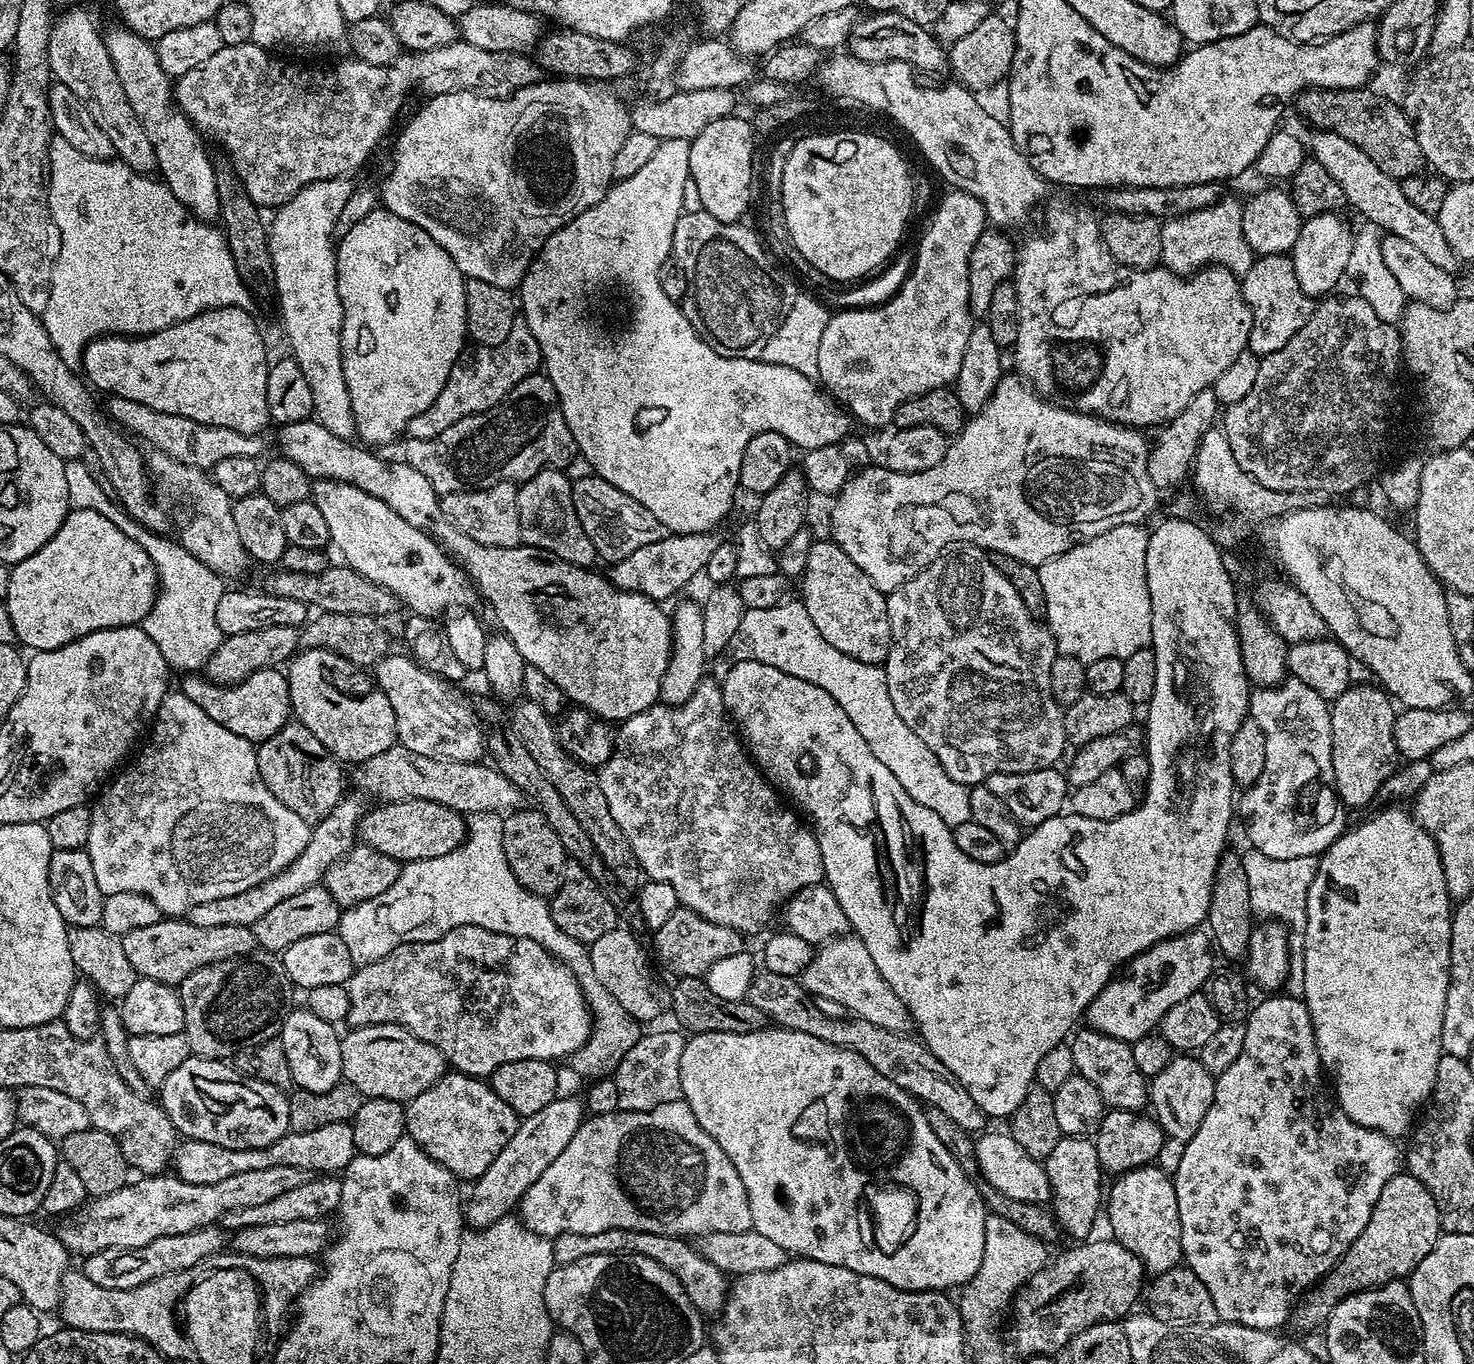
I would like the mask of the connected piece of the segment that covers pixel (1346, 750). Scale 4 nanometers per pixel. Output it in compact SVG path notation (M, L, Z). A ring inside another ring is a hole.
M1353 683L1330 704L1334 782L1340 802L1348 810L1364 808L1376 795L1381 795L1384 783L1398 767L1398 753L1394 742L1397 709L1392 697L1383 687L1372 684Z

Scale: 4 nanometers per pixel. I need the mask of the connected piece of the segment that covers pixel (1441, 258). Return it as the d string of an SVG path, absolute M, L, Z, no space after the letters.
M1319 130L1313 131L1311 134L1313 135L1312 148L1310 144L1311 155L1318 162L1322 162L1322 166L1330 173L1330 178L1334 178L1334 182L1338 182L1338 186L1342 186L1345 201L1349 205L1353 204L1368 219L1365 221L1369 225L1379 228L1381 233L1389 236L1406 238L1406 242L1411 242L1429 262L1434 262L1434 266L1440 266L1442 270L1451 273L1457 271L1458 261L1454 250L1450 250L1450 242L1446 242L1446 236L1442 234L1442 226L1434 216L1418 210L1418 206L1414 206L1414 202L1410 202L1410 198L1406 198L1406 194L1402 194L1399 180L1396 180L1393 176L1382 174L1382 170L1378 170L1378 166L1374 166L1374 162L1370 162L1370 158L1366 158L1364 151L1358 146L1354 146L1354 142L1346 142L1346 138L1342 138L1342 134Z

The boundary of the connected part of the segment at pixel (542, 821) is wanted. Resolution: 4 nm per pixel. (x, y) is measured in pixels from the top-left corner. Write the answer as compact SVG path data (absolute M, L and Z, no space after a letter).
M521 806L503 817L502 850L506 862L521 886L536 896L551 898L562 882L566 855L554 830L538 807Z

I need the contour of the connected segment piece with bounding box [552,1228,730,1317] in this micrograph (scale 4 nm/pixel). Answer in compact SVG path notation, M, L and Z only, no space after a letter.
M615 1228L614 1230L602 1230L602 1234L570 1234L567 1232L552 1240L552 1253L556 1266L578 1262L578 1258L590 1258L590 1254L610 1254L611 1252L633 1252L642 1254L646 1258L654 1258L654 1262L670 1270L670 1274L674 1274L674 1278L682 1282L697 1312L705 1317L712 1315L715 1317L723 1312L730 1287L729 1277L714 1266L714 1263L704 1258L687 1239L678 1236L663 1236L653 1232L639 1232L629 1228Z

